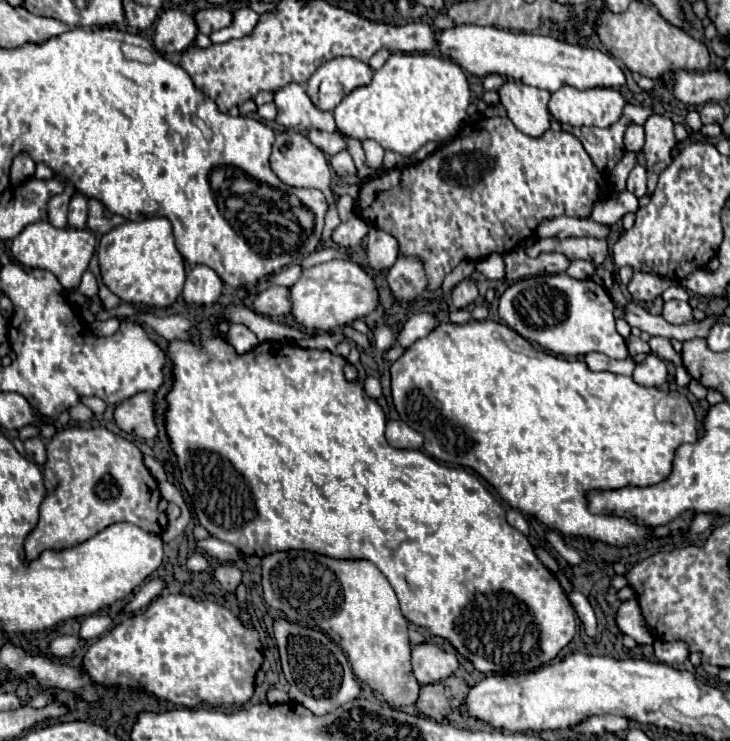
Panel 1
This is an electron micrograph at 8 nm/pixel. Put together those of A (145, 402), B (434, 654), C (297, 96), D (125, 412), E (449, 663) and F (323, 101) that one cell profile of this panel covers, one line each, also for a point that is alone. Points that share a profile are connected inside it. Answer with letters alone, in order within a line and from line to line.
A D
B E
C
F

